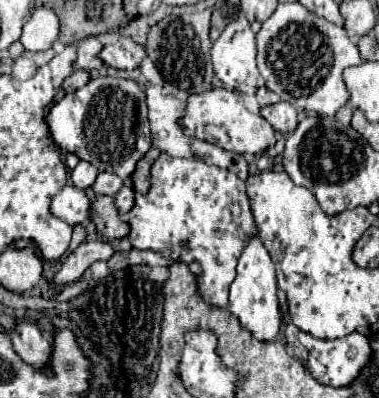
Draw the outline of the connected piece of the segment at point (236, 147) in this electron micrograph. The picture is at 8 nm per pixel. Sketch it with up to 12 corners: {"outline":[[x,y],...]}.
{"outline":[[229,89],[191,95],[181,127],[259,155],[277,133]]}

